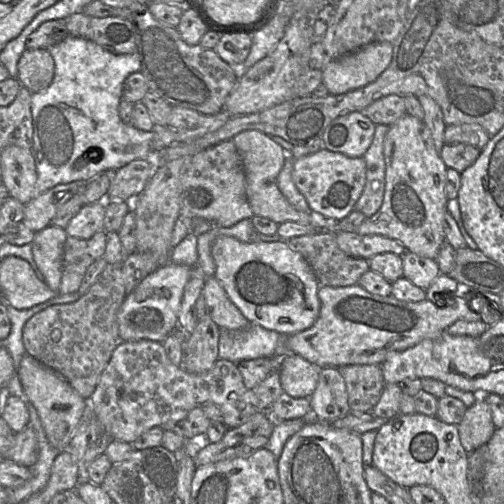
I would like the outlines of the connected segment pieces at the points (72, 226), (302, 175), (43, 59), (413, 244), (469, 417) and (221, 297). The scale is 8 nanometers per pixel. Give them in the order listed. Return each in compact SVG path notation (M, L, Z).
M105 202L84 205L69 221L66 233L78 239L89 239L104 230Z
M326 148L295 159L292 179L311 210L334 221L341 221L353 210L366 182L366 163L363 157L351 158Z
M27 49L18 62L17 79L31 93L46 89L52 82L55 63L46 49Z
M405 114L385 135L383 153L386 164L385 194L381 208L357 229L360 235L383 235L401 242L406 251L436 259L446 240L444 219L447 212L447 166L433 144L423 120Z
M487 394L477 396L479 399L467 408L457 425L461 445L467 453L486 445L496 429L489 406L483 398L485 395Z
M215 277L207 278L202 290L208 315L220 330L242 330L250 321L231 301L226 291Z

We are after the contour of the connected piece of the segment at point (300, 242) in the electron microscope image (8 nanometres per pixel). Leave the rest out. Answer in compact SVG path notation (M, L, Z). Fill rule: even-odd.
M333 232L295 237L289 240L288 246L304 257L320 286L352 286L370 270L369 260L349 256L339 248Z

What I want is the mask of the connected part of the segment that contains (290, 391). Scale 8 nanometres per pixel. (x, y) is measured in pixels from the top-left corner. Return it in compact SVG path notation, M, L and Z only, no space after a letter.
M298 355L284 356L278 371L283 391L293 398L310 399L317 388L320 369Z

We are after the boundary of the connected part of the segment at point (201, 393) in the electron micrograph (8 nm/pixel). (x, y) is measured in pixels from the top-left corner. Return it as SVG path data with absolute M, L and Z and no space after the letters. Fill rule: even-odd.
M151 340L123 341L116 349L103 370L96 388L88 400L96 419L113 439L132 443L152 427L180 424L189 412L206 403L216 405L222 412L223 424L236 428L260 410L259 401L253 390L245 387L238 365L218 359L214 366L203 373L190 374L175 366L168 358L163 343Z

